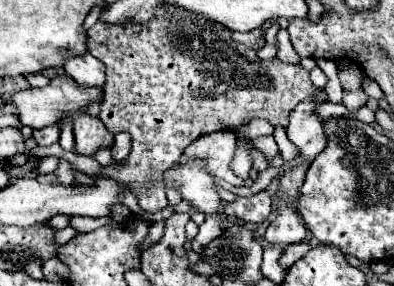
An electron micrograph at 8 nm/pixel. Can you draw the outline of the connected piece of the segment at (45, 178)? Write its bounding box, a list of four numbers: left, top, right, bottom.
[36,159,75,184]

